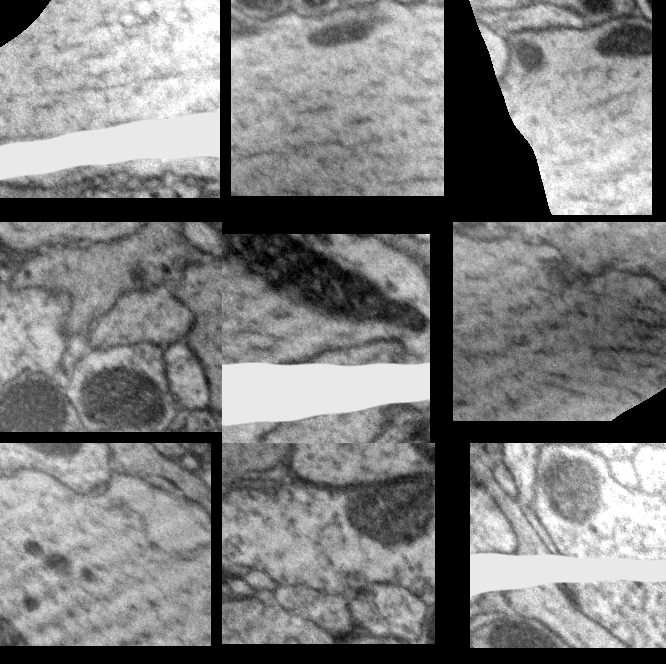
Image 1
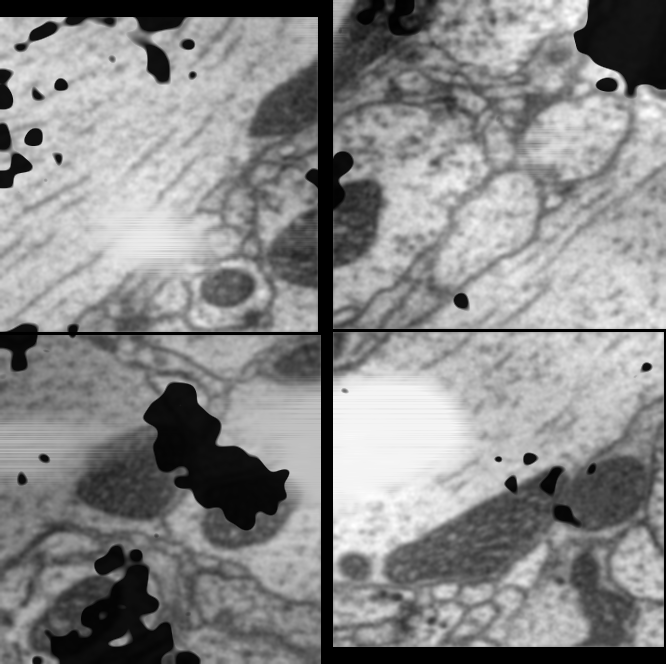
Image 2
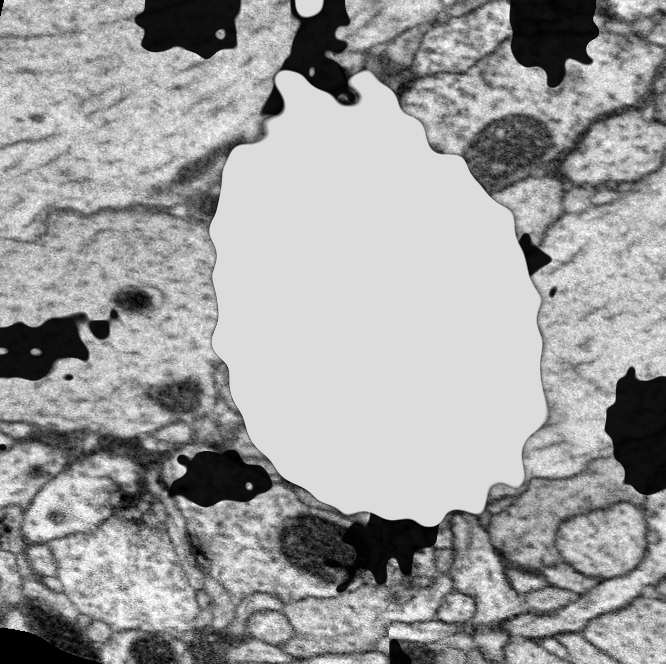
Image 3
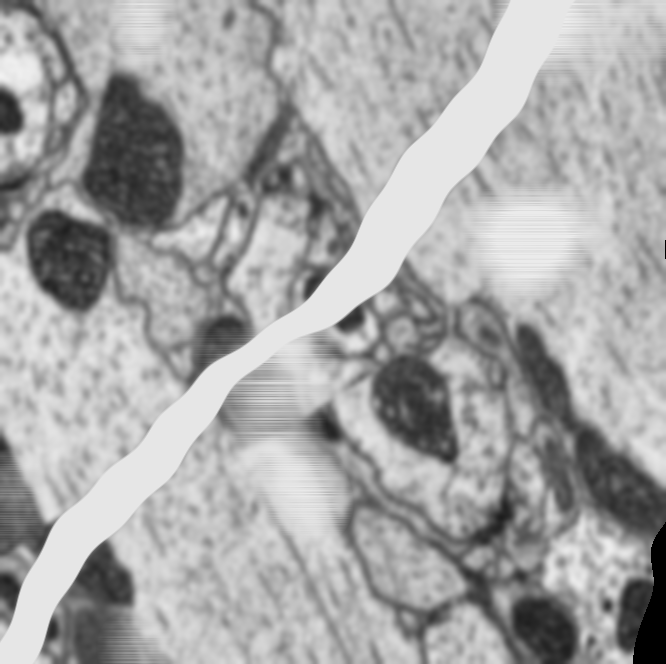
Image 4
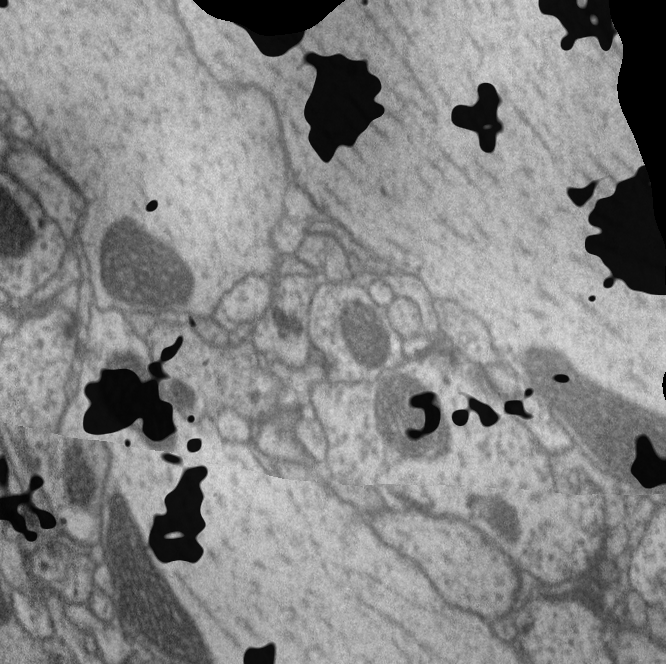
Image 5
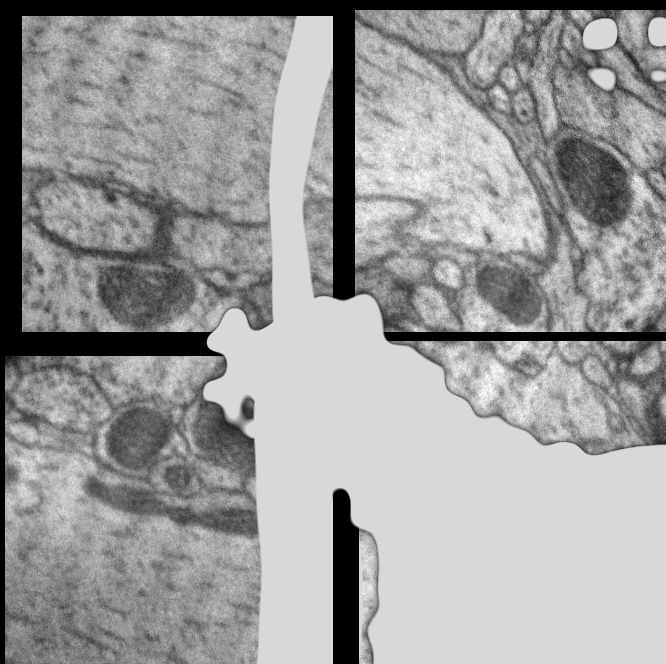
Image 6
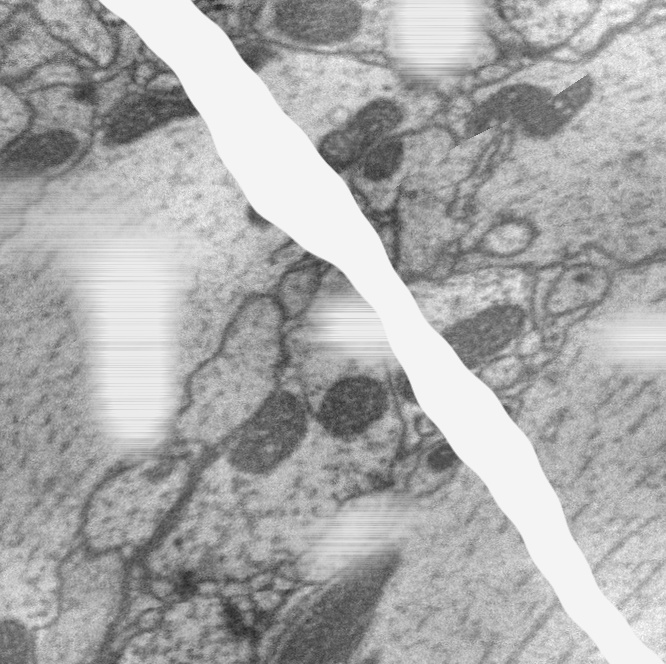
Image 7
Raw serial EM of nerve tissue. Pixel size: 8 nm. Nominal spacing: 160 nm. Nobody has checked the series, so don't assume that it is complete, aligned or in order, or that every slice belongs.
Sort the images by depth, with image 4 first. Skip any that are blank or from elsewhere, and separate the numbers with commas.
4, 2, 5, 7, 3, 6, 1

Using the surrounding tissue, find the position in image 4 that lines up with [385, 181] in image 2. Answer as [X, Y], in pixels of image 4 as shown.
[446, 458]

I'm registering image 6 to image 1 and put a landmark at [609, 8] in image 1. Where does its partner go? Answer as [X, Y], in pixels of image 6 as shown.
[57, 438]

